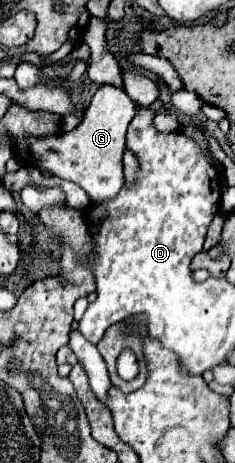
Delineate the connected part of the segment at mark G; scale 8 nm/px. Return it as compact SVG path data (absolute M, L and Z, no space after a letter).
M113 85L99 87L77 129L65 135L61 133L57 137L31 141L37 167L53 171L61 179L77 183L81 189L85 189L91 203L101 203L117 197L117 193L123 187L121 157L125 149L125 131L133 115L135 115L135 103L123 89L117 89Z

